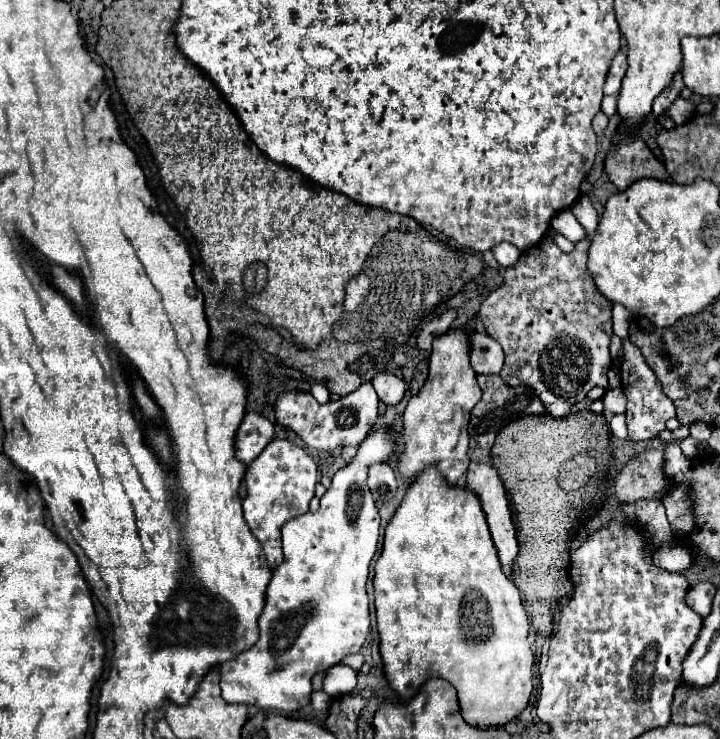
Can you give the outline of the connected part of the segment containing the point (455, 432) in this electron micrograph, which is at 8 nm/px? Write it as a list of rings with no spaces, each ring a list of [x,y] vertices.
[[[450,330],[434,340],[428,380],[406,404],[402,414],[400,452],[396,454],[398,474],[406,484],[412,484],[418,474],[434,466],[450,486],[456,486],[468,470],[468,420],[470,410],[482,396],[476,372],[468,364],[470,348],[466,334],[470,332],[472,330]]]

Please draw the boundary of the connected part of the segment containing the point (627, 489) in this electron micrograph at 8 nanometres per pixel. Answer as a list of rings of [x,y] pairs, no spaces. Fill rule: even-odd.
[[[646,450],[644,454],[632,458],[632,462],[616,478],[616,494],[618,494],[618,498],[622,502],[664,498],[664,494],[668,492],[670,484],[666,484],[666,474],[662,474],[662,468],[664,468],[664,452]]]

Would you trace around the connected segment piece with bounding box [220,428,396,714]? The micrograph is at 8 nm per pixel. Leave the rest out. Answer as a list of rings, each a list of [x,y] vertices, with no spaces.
[[[388,428],[370,432],[358,456],[334,474],[320,508],[282,526],[284,562],[272,572],[266,590],[260,640],[220,668],[226,702],[286,714],[300,710],[310,704],[312,676],[362,648],[370,628],[366,580],[380,536],[380,516],[366,486],[366,472],[370,464],[388,462],[394,452],[396,438]]]

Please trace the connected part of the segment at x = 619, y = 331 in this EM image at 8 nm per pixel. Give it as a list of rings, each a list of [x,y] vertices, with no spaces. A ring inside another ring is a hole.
[[[616,304],[616,310],[612,310],[612,318],[613,334],[622,340],[628,338],[628,328],[632,314],[624,306]]]

